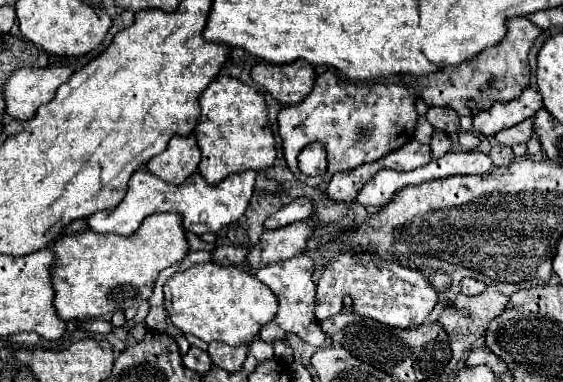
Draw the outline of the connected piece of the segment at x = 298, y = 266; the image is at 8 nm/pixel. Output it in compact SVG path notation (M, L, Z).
M299 253L289 261L281 261L281 263L273 263L267 265L263 269L259 269L257 279L261 283L265 283L279 299L279 311L275 315L275 319L271 323L267 323L259 337L267 343L275 343L275 341L283 341L287 337L287 333L295 333L299 335L303 341L307 341L309 345L323 345L325 341L325 333L321 331L321 325L315 317L315 283L313 283L313 261Z

